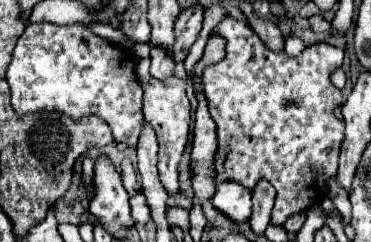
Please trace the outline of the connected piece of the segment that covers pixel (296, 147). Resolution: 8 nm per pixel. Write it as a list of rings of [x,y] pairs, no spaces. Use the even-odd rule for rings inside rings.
[[[227,16],[215,28],[215,32],[219,32],[227,40],[227,56],[219,64],[209,66],[203,72],[203,80],[209,114],[217,124],[219,138],[219,148],[215,154],[217,184],[223,180],[235,180],[253,190],[259,178],[267,178],[277,190],[271,222],[281,226],[287,216],[305,212],[321,198],[325,198],[327,180],[337,174],[337,160],[345,126],[335,116],[335,110],[343,104],[343,96],[341,90],[331,82],[331,74],[343,64],[345,54],[337,46],[317,42],[305,48],[299,58],[287,58],[285,52],[277,54],[267,50],[261,38],[247,24],[241,24],[231,16]]]

